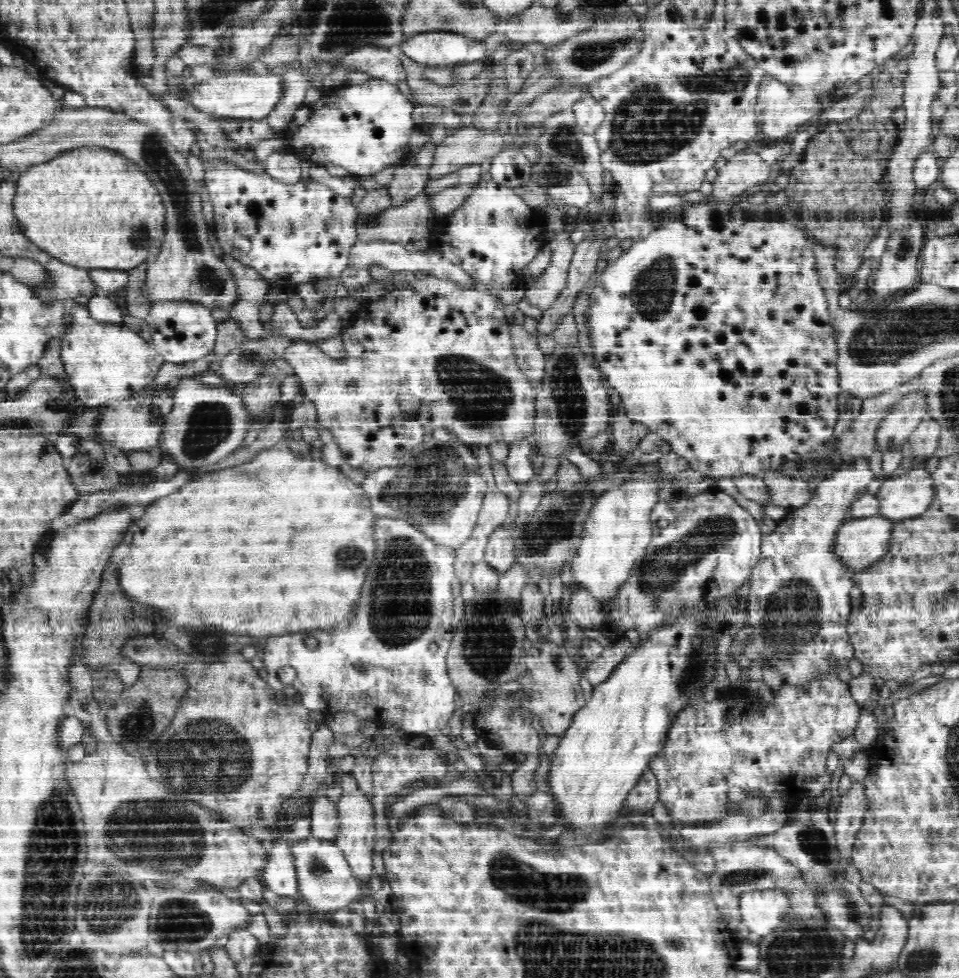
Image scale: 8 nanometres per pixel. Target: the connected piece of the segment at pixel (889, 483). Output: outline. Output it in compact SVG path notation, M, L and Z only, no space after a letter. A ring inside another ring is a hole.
M934 461L922 468L914 468L891 478L882 479L877 492L880 499L879 512L884 516L901 521L924 514L936 496Z

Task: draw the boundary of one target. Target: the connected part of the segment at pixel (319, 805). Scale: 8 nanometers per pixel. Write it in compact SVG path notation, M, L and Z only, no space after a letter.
M324 794L312 805L310 810L310 822L312 822L312 836L320 840L333 841L340 830L339 812L334 804Z

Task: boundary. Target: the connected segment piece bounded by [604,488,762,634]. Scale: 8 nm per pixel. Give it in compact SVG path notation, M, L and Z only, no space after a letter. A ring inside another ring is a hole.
M712 488L675 504L658 501L649 518L652 534L646 552L605 618L605 626L619 626L620 632L630 628L648 632L652 624L676 613L682 600L698 607L700 600L730 595L748 580L760 556L760 527L730 491Z

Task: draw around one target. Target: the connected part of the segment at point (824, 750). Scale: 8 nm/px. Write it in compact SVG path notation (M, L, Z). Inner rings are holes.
M822 676L814 682L810 682L807 685L801 687L788 687L782 685L777 691L775 697L775 703L768 706L762 711L753 706L751 702L750 694L745 692L744 698L740 701L730 699L728 691L719 695L714 701L707 702L705 700L700 701L694 708L688 708L682 715L676 719L676 722L672 724L671 730L668 731L668 738L664 745L663 752L653 755L652 760L649 762L649 768L657 776L658 796L664 803L664 806L668 808L668 814L680 822L706 822L706 820L712 820L712 818L718 818L718 816L724 816L726 812L744 812L744 814L750 814L750 816L762 816L764 810L766 810L766 800L772 799L772 794L778 790L782 792L782 796L786 799L786 802L792 806L792 800L794 804L797 801L796 796L804 796L806 794L806 786L804 782L809 782L817 776L820 776L826 768L826 760L828 754L830 754L830 747L834 742L838 742L848 736L853 736L859 717L862 714L860 706L856 703L856 699L852 696L848 684L842 682L837 676ZM730 788L742 788L748 796L744 800L732 802L728 798L728 790Z

